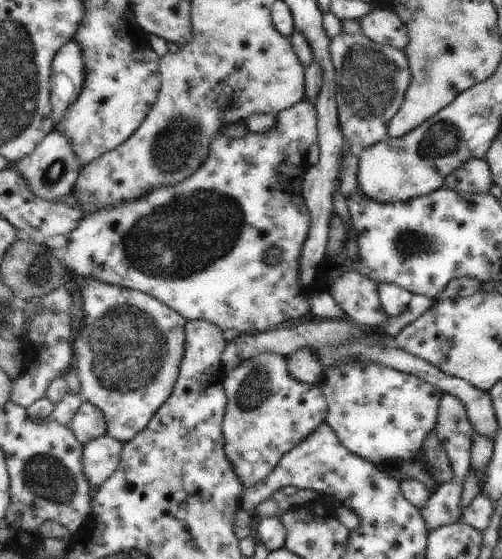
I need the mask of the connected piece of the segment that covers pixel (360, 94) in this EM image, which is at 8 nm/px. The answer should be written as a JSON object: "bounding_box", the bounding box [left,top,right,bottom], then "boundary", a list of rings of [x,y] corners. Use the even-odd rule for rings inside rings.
{"bounding_box":[329,30,411,156],"boundary":[[[343,30],[331,39],[329,50],[334,66],[335,98],[341,132],[351,145],[351,153],[359,156],[367,147],[376,145],[388,137],[389,121],[398,113],[402,105],[406,88],[411,80],[411,69],[402,50],[380,45],[368,39],[363,33],[350,35]]]}

